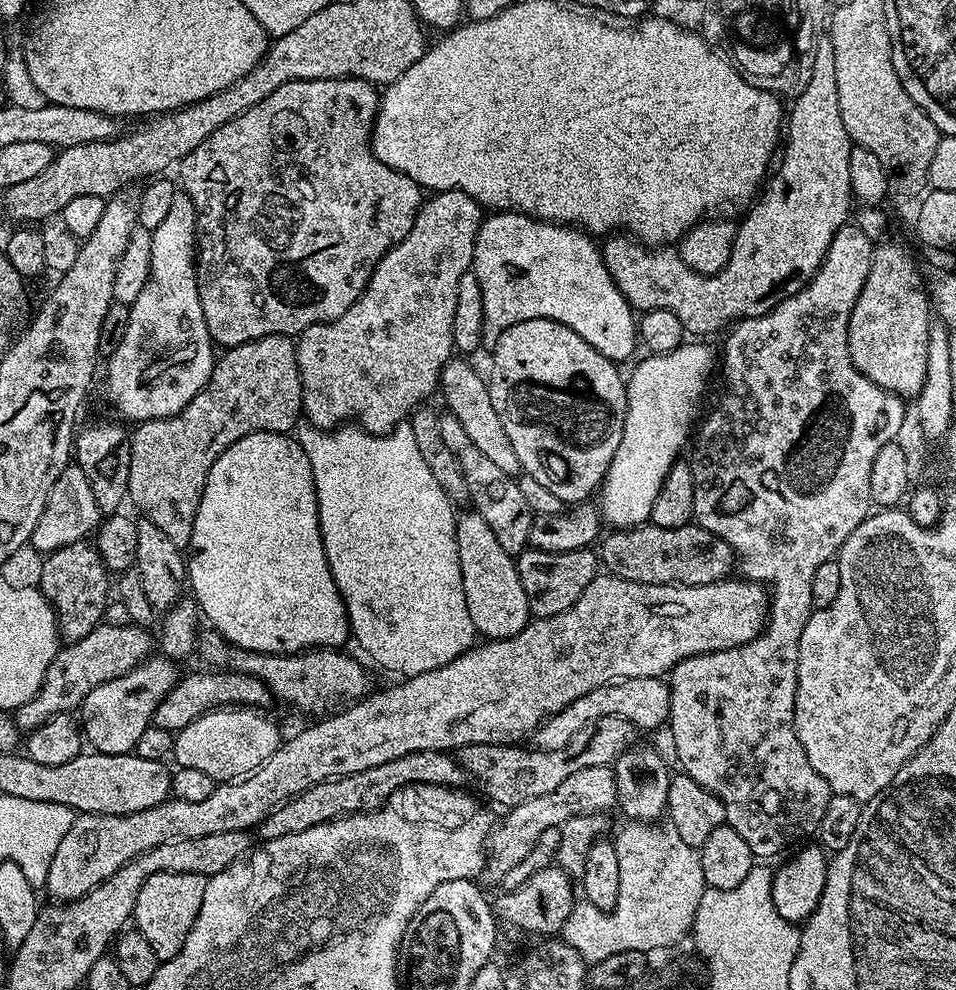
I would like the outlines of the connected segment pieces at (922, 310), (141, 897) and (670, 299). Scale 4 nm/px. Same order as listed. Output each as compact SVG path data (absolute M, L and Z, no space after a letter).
M888 243L873 247L870 274L866 274L862 293L851 311L847 346L852 364L870 382L901 398L912 398L920 393L926 378L930 301L911 254L900 244Z
M156 872L138 890L138 902L134 924L153 947L160 962L172 960L186 942L186 934L194 926L194 918L202 906L202 894L206 894L206 879L189 872Z
M827 38L815 41L807 72L808 80L806 76L798 92L800 97L793 102L792 108L790 104L790 111L786 116L786 135L782 140L778 163L765 179L754 203L747 209L749 212L745 214L744 221L736 224L730 262L726 262L726 266L718 270L718 274L703 276L690 270L690 266L682 262L679 251L672 246L649 246L627 234L612 234L605 239L608 241L603 241L606 270L610 278L614 278L614 286L618 286L626 302L637 313L670 310L670 314L676 315L678 322L682 322L685 333L692 335L693 332L696 335L693 337L708 338L704 336L711 332L723 333L738 320L754 318L774 310L783 300L798 294L812 281L830 250L830 242L834 242L838 230L849 223L850 213L854 208L849 173L853 143L846 134L846 126L842 126L842 110L838 110L834 46Z

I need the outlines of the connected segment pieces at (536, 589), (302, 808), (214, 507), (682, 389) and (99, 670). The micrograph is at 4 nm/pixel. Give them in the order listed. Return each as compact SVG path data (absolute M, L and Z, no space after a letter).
M528 548L515 557L515 562L522 590L526 590L529 613L538 620L562 614L562 610L570 610L570 606L582 598L582 590L586 590L586 586L590 586L598 574L598 556L592 548L579 548L569 552Z
M407 752L394 762L370 766L370 770L346 774L336 780L318 782L310 786L310 790L281 804L261 821L258 825L259 839L273 840L286 834L298 834L301 830L310 830L310 826L337 820L340 816L350 816L354 812L375 812L388 801L394 790L407 784L441 784L447 788L460 788L463 780L466 780L466 773L455 755L447 752Z
M251 432L238 442L234 442L214 462L210 474L206 478L206 486L202 490L202 502L198 502L198 514L194 518L194 534L186 552L186 580L205 621L208 620L213 629L225 636L230 643L239 648L265 652L266 654L290 655L291 652L303 652L309 648L339 649L350 640L348 611L344 605L342 594L334 582L334 574L330 574L330 566L326 558L326 550L320 533L318 518L318 502L314 490L314 474L310 470L310 458L302 450L302 446L291 435L282 432Z
M685 342L679 348L666 354L645 355L645 360L627 377L628 397L626 398L626 422L622 430L622 442L614 450L614 458L604 475L604 483L598 489L598 507L600 519L613 529L635 528L638 524L649 523L654 510L654 498L662 490L662 482L672 465L677 463L680 447L689 443L697 423L696 411L700 408L700 399L704 396L704 383L712 372L712 352L704 342Z
M101 622L94 630L90 630L90 634L65 643L54 662L50 662L50 670L46 670L46 678L38 692L20 708L15 709L14 719L21 733L33 732L35 728L42 726L42 722L54 718L54 714L75 713L84 703L86 694L94 690L94 686L102 686L102 682L110 682L110 678L122 678L122 674L145 663L149 659L148 651L152 644L154 648L154 640L148 637L148 632L147 627L133 623L114 626Z

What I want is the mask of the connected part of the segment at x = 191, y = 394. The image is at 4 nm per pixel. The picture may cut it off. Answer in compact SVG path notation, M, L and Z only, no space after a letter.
M178 190L174 194L162 226L151 229L151 234L148 281L129 307L126 334L122 342L118 342L118 350L114 350L114 354L106 360L108 400L125 416L125 421L132 420L131 422L161 420L181 412L208 384L214 363L212 335L208 332L206 318L202 314L202 302L198 298L196 211L194 202L190 202L184 191Z

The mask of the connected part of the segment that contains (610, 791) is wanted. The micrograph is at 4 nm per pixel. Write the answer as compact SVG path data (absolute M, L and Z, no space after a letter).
M609 765L586 766L586 770L578 770L570 774L550 794L542 794L542 798L530 798L530 802L522 802L517 808L507 809L504 821L493 827L490 837L490 851L486 856L486 867L482 873L483 879L503 881L514 866L526 860L527 855L534 850L535 843L547 828L559 828L570 818L581 816L583 812L607 813L608 807L618 800L616 790L616 773Z

